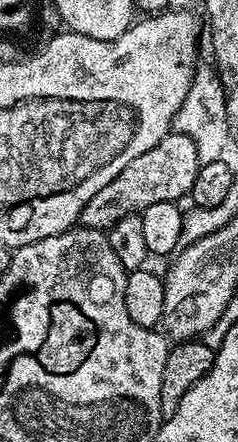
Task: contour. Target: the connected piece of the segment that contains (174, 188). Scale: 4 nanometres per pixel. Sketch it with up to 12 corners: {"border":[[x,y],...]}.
{"border":[[172,131],[105,183],[81,211],[108,230],[153,203],[182,202],[200,161]]}

